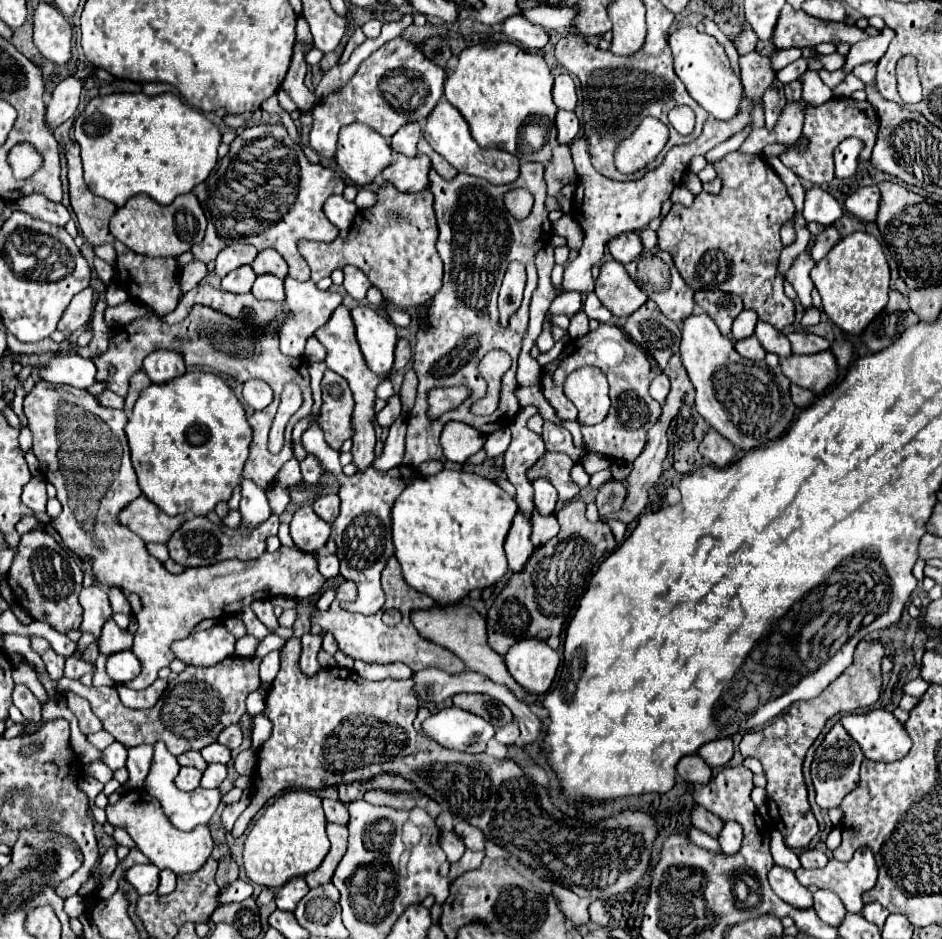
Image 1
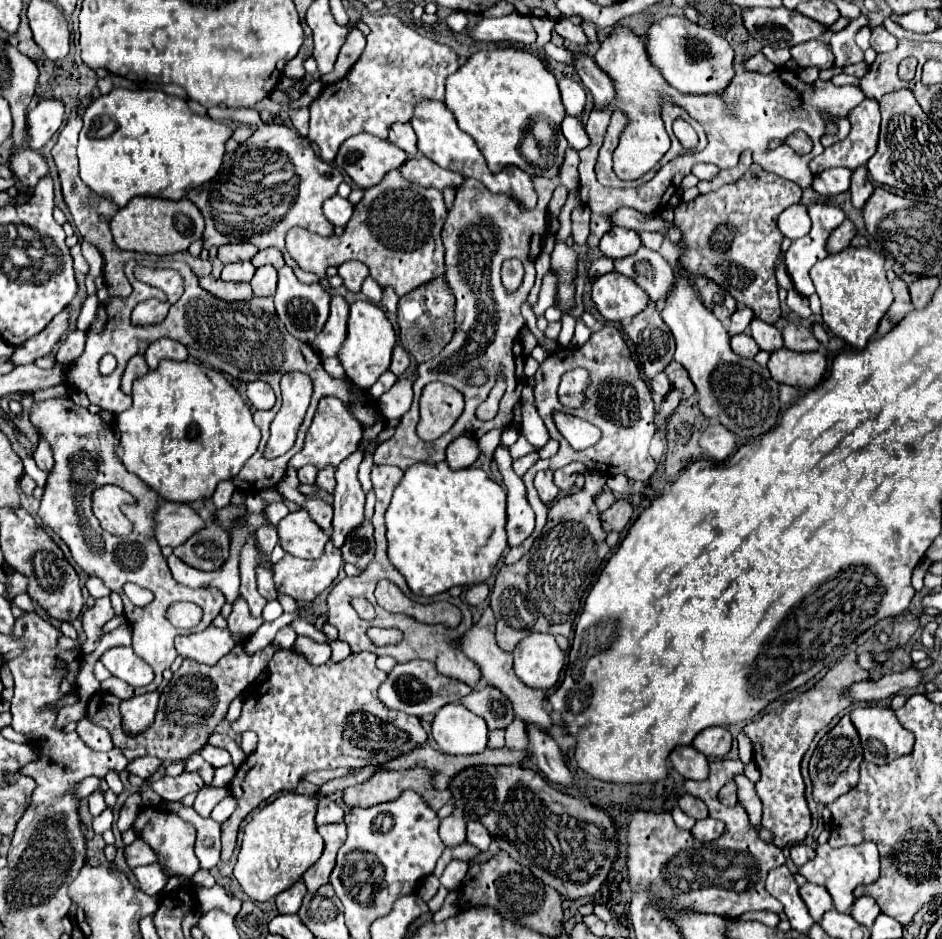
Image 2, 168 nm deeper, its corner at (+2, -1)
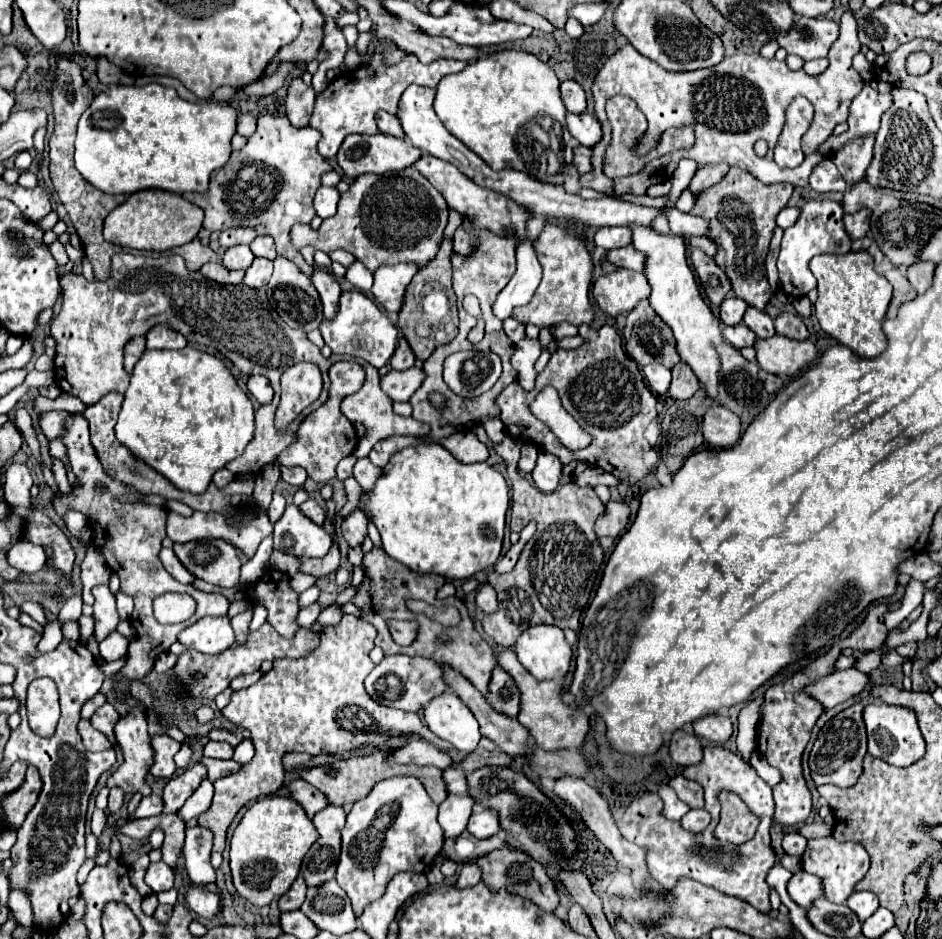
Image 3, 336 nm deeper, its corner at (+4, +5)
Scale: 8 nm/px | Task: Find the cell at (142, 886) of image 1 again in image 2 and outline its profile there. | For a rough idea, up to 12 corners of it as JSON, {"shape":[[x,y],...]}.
{"shape":[[158,864],[134,868],[140,890],[162,892],[168,876]]}

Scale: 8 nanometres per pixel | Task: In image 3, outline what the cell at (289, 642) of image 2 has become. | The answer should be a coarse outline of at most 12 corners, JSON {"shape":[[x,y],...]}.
{"shape":[[320,602],[302,608],[300,626],[310,628],[322,612]]}

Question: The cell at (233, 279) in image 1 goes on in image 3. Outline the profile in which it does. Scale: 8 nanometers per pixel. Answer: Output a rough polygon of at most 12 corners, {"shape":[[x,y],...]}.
{"shape":[[230,246],[224,252],[228,270],[246,270],[254,260],[250,246]]}

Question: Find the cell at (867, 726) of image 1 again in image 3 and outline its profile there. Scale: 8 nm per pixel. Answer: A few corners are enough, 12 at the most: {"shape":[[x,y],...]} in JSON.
{"shape":[[868,704],[868,752],[912,766],[926,742],[912,708]]}

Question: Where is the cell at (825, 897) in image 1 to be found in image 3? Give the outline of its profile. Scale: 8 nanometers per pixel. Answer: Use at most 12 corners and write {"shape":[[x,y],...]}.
{"shape":[[804,870],[788,882],[788,894],[808,908],[822,894],[820,878]]}

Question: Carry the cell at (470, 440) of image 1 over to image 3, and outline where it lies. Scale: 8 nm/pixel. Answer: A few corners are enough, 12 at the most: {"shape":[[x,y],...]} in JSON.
{"shape":[[472,430],[440,442],[460,462],[484,462],[488,448]]}

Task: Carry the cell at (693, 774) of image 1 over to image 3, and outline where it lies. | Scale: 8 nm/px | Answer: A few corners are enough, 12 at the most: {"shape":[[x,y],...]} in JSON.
{"shape":[[676,730],[670,756],[680,766],[702,758],[702,742],[694,734]]}

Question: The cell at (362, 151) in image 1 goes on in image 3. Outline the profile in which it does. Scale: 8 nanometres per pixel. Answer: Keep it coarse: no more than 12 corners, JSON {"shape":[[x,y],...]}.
{"shape":[[352,134],[336,156],[348,178],[404,170],[422,156],[408,140]]}

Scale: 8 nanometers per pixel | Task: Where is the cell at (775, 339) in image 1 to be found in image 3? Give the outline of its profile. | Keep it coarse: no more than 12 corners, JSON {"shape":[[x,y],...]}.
{"shape":[[748,308],[744,324],[758,338],[776,334],[774,320],[756,308]]}

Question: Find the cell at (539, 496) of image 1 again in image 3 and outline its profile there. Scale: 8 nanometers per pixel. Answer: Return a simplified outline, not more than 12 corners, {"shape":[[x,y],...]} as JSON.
{"shape":[[542,450],[532,470],[536,488],[554,492],[560,486],[562,462]]}

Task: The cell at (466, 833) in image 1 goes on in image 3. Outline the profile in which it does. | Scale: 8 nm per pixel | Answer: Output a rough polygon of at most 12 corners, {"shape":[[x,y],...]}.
{"shape":[[496,810],[474,812],[468,832],[480,840],[498,834]]}

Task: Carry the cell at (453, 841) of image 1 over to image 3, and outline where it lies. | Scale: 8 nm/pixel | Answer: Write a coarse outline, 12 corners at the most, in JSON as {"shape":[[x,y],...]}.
{"shape":[[448,794],[438,822],[444,838],[458,838],[468,824],[474,800]]}

